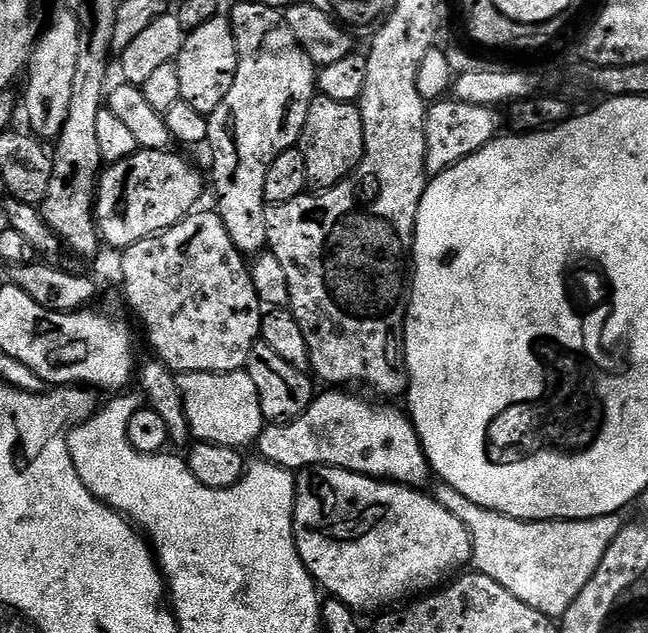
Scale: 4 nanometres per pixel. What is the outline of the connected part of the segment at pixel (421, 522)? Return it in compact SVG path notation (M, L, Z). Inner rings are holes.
M321 466L318 468L299 469L294 476L292 529L296 535L298 554L306 566L306 570L312 575L317 585L319 585L325 593L328 591L327 595L329 597L338 599L344 603L346 607L363 614L363 612L372 612L375 608L384 610L389 606L399 605L409 598L416 598L421 594L431 593L437 586L443 585L449 578L455 577L457 573L463 569L460 567L462 567L464 563L467 565L469 561L471 561L472 542L474 539L473 533L468 533L467 526L464 525L450 509L443 508L438 501L431 500L430 497L423 496L424 494L423 491L407 487L403 484L393 484L391 482L377 480L370 476L363 476L357 472L351 472L345 468L326 468Z

